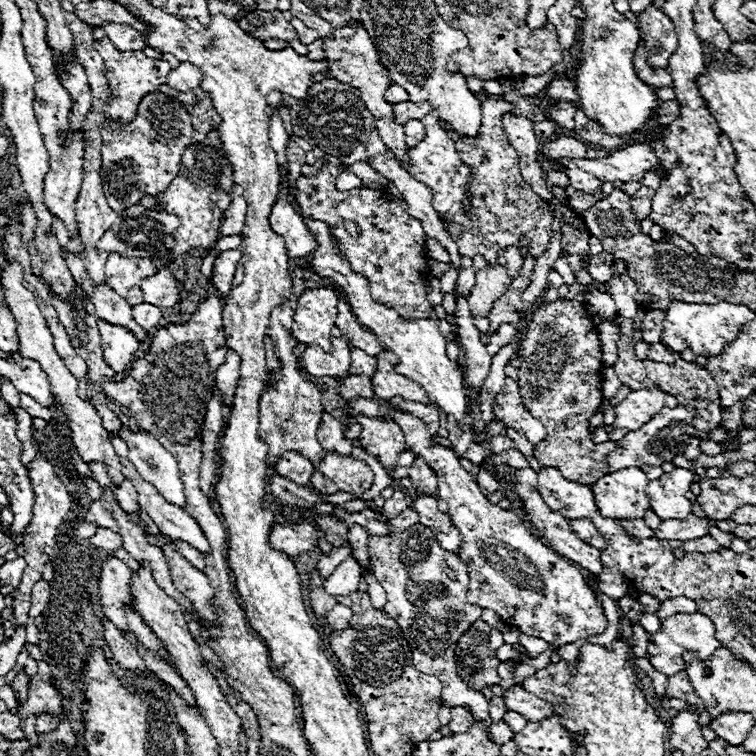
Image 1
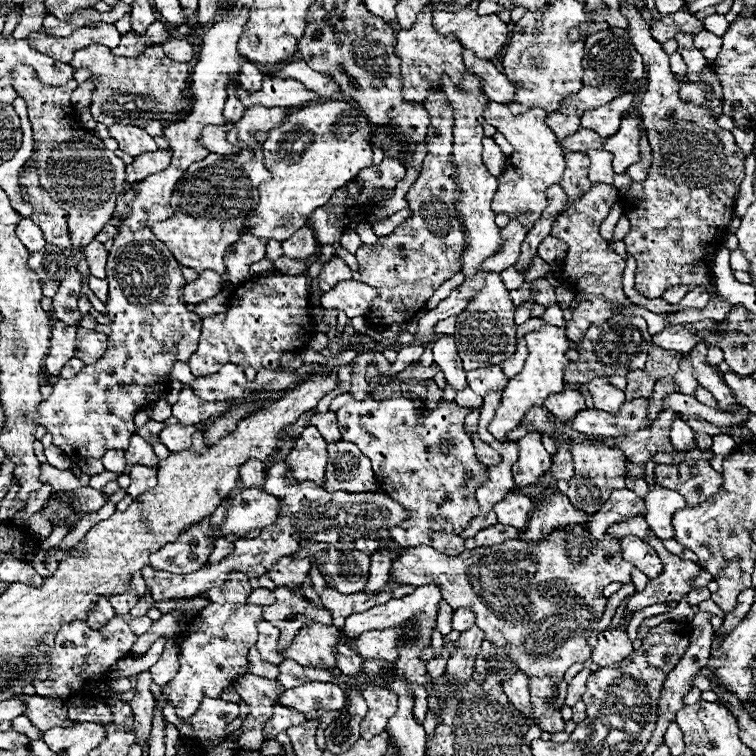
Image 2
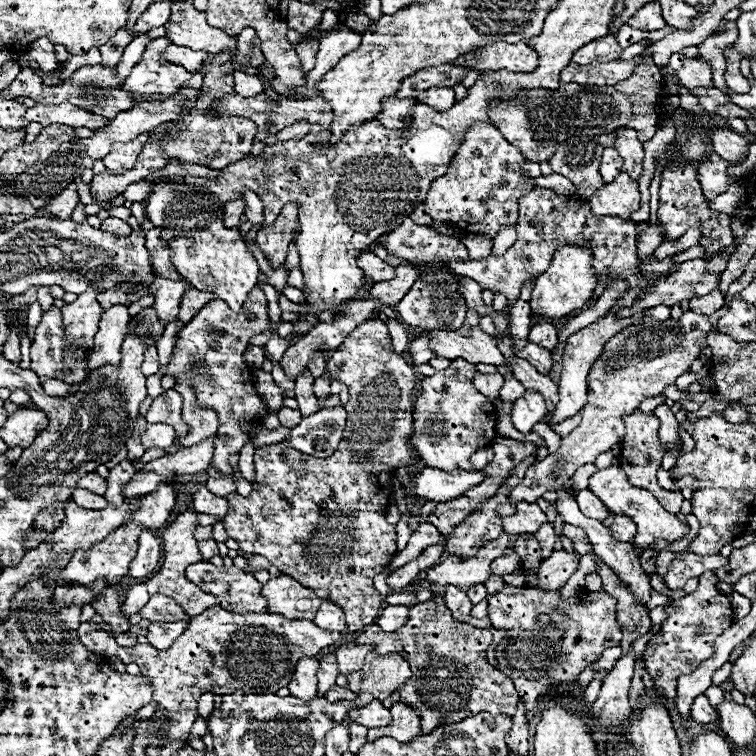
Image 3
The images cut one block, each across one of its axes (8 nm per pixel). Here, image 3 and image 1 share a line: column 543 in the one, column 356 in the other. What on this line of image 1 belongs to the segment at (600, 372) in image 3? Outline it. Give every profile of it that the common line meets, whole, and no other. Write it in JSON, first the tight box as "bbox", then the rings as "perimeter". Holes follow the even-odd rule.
{"bbox":[318,452,374,494],"perimeter":[[[330,452],[322,458],[318,470],[330,478],[340,492],[350,492],[350,494],[362,494],[370,490],[374,472],[368,470],[366,462],[356,460],[352,456],[340,456],[336,452]]]}

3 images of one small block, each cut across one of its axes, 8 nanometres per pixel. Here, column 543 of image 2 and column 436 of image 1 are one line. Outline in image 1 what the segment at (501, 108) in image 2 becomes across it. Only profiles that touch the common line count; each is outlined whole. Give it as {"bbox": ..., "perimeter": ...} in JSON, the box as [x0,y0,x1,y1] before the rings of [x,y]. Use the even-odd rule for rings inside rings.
{"bbox":[406,110,472,228],"perimeter":[[[430,110],[422,118],[422,124],[426,128],[426,136],[414,148],[408,148],[410,164],[406,166],[406,170],[410,172],[410,176],[414,180],[418,180],[422,184],[428,184],[428,188],[434,190],[432,206],[444,222],[460,224],[464,228],[470,228],[472,220],[470,220],[470,200],[466,196],[466,186],[470,184],[472,172],[470,172],[470,166],[460,160],[460,156],[456,152],[456,146],[454,146],[454,140],[448,136],[448,130],[438,124],[438,120],[440,120],[438,110]]]}

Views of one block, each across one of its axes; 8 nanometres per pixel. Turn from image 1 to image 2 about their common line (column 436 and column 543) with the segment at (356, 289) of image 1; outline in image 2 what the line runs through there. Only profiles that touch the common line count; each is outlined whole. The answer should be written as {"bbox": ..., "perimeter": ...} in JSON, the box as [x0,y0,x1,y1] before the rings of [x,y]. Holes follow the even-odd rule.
{"bbox":[488,324,570,442],"perimeter":[[[544,324],[540,332],[530,332],[524,338],[528,342],[528,352],[530,352],[528,360],[524,364],[524,370],[520,374],[516,374],[514,378],[510,378],[510,382],[508,382],[508,386],[504,390],[502,402],[500,402],[500,406],[496,410],[496,416],[488,426],[488,432],[498,442],[502,442],[510,430],[514,430],[516,426],[522,424],[526,412],[532,406],[542,406],[548,400],[548,396],[554,396],[554,394],[564,390],[564,380],[562,378],[564,378],[564,370],[566,370],[566,366],[570,362],[570,360],[564,358],[564,352],[570,348],[568,346],[570,340],[566,338],[564,328]]]}

